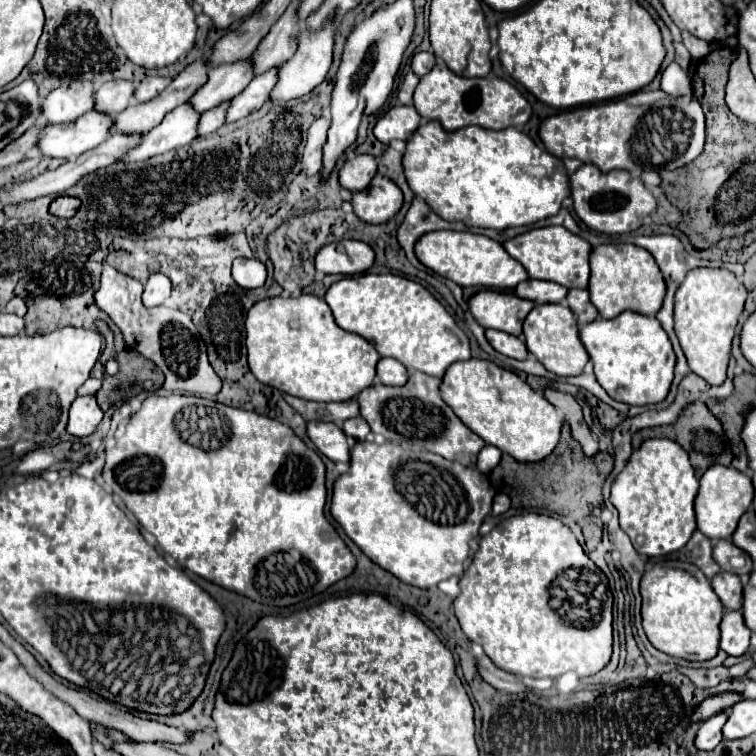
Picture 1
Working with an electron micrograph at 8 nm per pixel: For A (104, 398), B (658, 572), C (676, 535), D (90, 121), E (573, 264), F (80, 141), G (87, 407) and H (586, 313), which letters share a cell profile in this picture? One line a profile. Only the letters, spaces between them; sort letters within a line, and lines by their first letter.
A
B
C
D F
E
G
H

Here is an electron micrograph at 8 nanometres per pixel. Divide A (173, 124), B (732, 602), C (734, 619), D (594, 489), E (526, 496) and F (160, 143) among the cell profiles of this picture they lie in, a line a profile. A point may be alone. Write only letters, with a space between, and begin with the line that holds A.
A F
B
C
D E

